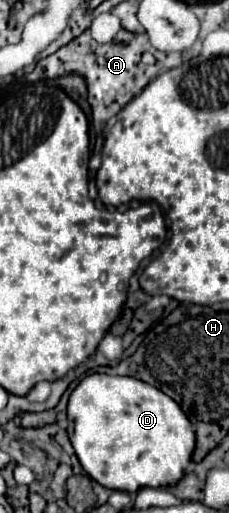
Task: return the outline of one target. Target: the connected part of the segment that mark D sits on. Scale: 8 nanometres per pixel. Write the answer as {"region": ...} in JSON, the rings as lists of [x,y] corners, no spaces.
{"region":[[[92,373],[84,377],[70,393],[68,419],[72,423],[70,441],[82,469],[102,487],[116,491],[134,493],[140,487],[160,487],[178,483],[184,475],[184,467],[190,463],[196,445],[194,429],[178,407],[178,403],[156,387],[134,377],[116,377],[106,373]]]}

